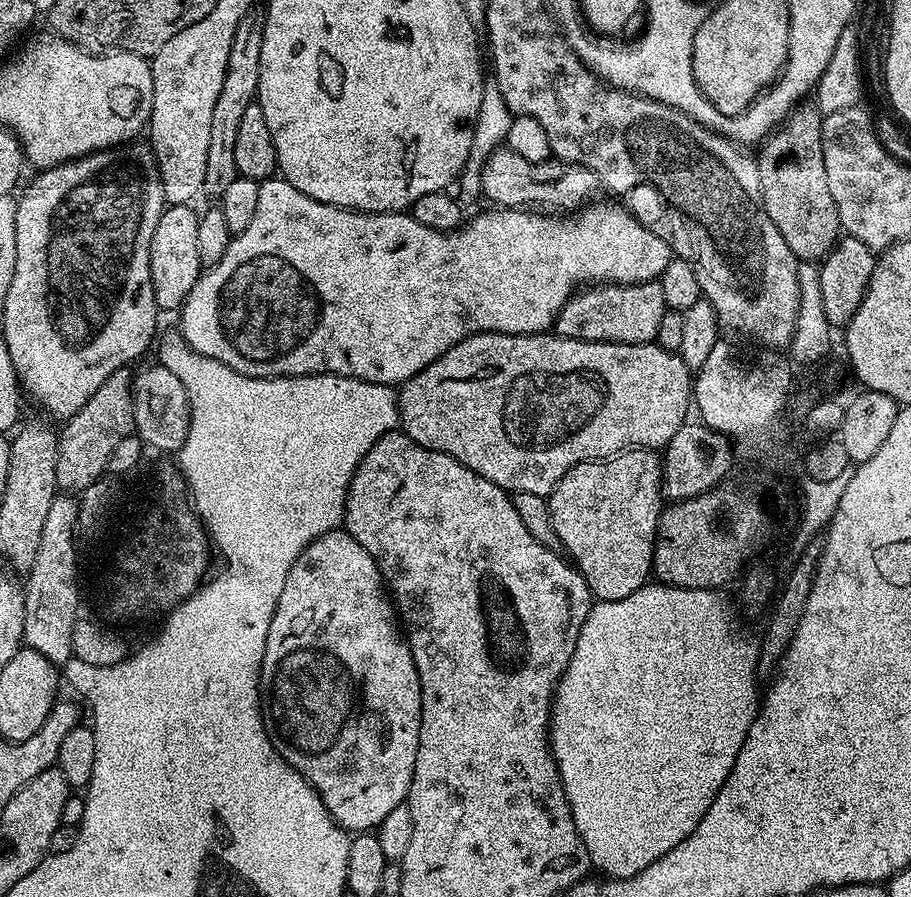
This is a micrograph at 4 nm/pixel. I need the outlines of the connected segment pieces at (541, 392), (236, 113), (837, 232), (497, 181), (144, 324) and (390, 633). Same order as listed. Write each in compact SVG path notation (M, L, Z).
M478 332L478 333L476 333L476 335L474 335L474 336L467 336L467 338L466 338L466 339L465 339L465 340L463 340L463 341L462 341L462 342L458 342L458 343L457 343L457 344L456 344L456 345L455 345L455 346L453 346L453 347L452 347L452 349L451 349L451 350L450 350L450 351L449 351L449 352L447 352L447 353L446 353L446 354L442 354L442 355L441 355L441 356L440 356L440 357L439 357L439 358L437 358L437 359L436 359L436 360L435 360L435 361L434 361L434 363L432 363L432 364L431 364L431 365L430 365L430 366L426 366L426 367L425 367L425 368L424 368L424 369L423 369L423 370L421 370L421 372L419 372L419 373L418 373L418 374L414 374L414 375L413 375L413 376L412 376L412 377L411 377L411 378L409 378L409 379L408 379L408 380L405 380L405 381L404 381L404 383L403 383L403 385L402 385L402 387L401 387L401 388L400 388L400 389L399 389L399 392L398 392L398 403L399 403L399 406L400 406L400 422L399 422L399 427L400 427L400 428L401 428L401 429L402 429L402 430L403 430L403 431L404 431L404 432L405 432L405 434L406 434L406 435L408 435L408 436L409 436L409 438L410 438L410 439L412 439L412 440L413 440L413 441L414 441L414 442L418 442L418 446L422 446L422 447L423 447L423 448L428 448L428 449L429 449L429 450L430 450L430 451L432 451L432 452L441 452L441 453L442 453L442 454L446 454L446 455L447 455L447 456L449 456L449 457L450 457L450 458L454 458L454 459L455 459L455 460L457 460L457 461L458 461L458 462L462 462L462 466L466 466L466 467L467 467L467 468L469 468L469 469L470 469L470 470L474 470L474 474L475 474L475 475L476 475L476 476L481 476L481 477L482 477L482 478L486 478L486 479L487 479L487 480L489 480L489 481L490 481L490 482L494 482L494 483L495 483L495 484L497 484L497 485L498 485L498 486L499 486L499 488L502 488L502 489L504 489L504 491L505 491L505 492L507 492L507 493L509 493L509 494L511 494L511 493L513 493L513 492L525 492L525 493L526 493L526 494L538 494L538 495L539 495L539 496L543 496L543 497L545 497L545 498L547 498L547 497L549 497L549 496L551 496L551 494L552 494L552 491L553 491L553 490L554 490L554 486L555 486L555 485L556 485L556 484L557 484L557 483L558 483L558 481L560 481L560 479L561 479L561 478L563 478L563 476L565 476L565 474L567 474L567 472L569 472L569 471L570 471L570 470L571 470L571 469L572 469L572 467L573 467L573 466L575 466L575 464L585 464L585 463L586 463L586 461L587 461L587 460L606 460L606 459L608 459L608 457L610 457L610 456L618 456L618 455L620 455L620 453L621 453L621 452L627 452L627 451L629 451L629 450L631 450L631 449L634 449L634 448L647 448L647 449L649 449L649 450L660 450L660 449L663 449L663 447L664 447L664 445L666 445L666 444L668 444L668 443L669 443L669 442L670 442L670 438L674 438L674 434L678 434L678 430L679 430L679 429L680 429L680 428L681 428L681 427L682 427L682 426L683 426L683 425L684 425L684 424L685 424L685 423L686 423L686 421L687 421L687 420L688 420L688 419L689 419L689 416L688 416L688 408L689 408L689 412L690 412L690 405L691 405L691 404L692 404L692 403L693 403L693 400L694 400L694 376L693 376L693 373L692 373L692 372L691 372L691 371L690 371L690 369L689 369L689 368L688 368L688 367L687 367L687 366L686 366L686 362L685 362L685 361L684 361L684 360L683 360L683 359L682 359L682 357L680 357L680 356L679 356L679 355L678 355L678 354L677 354L677 353L675 353L675 352L671 352L671 351L670 351L670 350L666 350L666 349L665 349L665 348L662 348L662 347L660 347L660 345L659 345L659 344L657 344L657 343L655 343L655 342L653 342L653 343L651 343L651 344L603 344L603 343L602 343L602 342L586 342L586 341L585 341L585 340L567 340L567 338L565 338L565 337L564 337L564 336L558 336L558 335L555 335L555 334L537 334L537 335L535 335L535 336L511 336L511 335L510 335L510 334L502 334L502 333L501 333L501 332Z
M260 14L244 16L234 30L234 42L230 42L230 58L226 58L226 78L222 78L222 90L218 90L218 102L214 102L214 111L210 118L210 142L206 146L203 190L205 197L219 198L226 194L230 182L234 182L238 174L234 162L234 141L238 139L238 125L242 122L242 114L246 114L246 106L256 100L263 33L264 18Z
M815 106L804 107L793 108L783 125L763 141L757 164L766 214L786 238L786 246L790 246L797 261L819 262L841 239L842 229L826 178L826 158L822 158L822 113Z
M501 146L490 154L482 170L483 199L493 200L493 205L500 208L523 208L525 210L539 210L544 214L572 214L585 207L593 199L591 197L598 189L596 176L586 166L571 164L565 160L549 158L538 162L526 162L514 150Z
M129 142L123 146L103 148L100 152L92 152L89 156L80 156L76 160L67 160L53 168L46 168L35 173L36 177L28 184L28 189L16 200L16 261L14 262L14 278L10 278L10 290L6 290L6 310L2 314L4 332L2 338L10 350L10 362L14 362L17 381L28 396L36 404L41 404L48 412L61 416L61 421L68 421L114 374L119 368L128 368L131 360L136 360L148 347L153 347L157 339L156 332L156 299L154 286L150 278L150 242L154 238L154 226L158 226L158 218L164 212L166 201L164 187L160 181L160 171L156 165L156 156L147 143Z
M333 530L312 540L301 550L290 574L286 574L286 586L282 586L276 613L272 615L270 630L266 634L266 650L260 667L260 713L264 715L264 725L274 750L278 750L278 754L290 766L294 766L294 770L298 770L302 778L311 782L332 819L349 833L364 834L379 828L382 818L386 818L390 810L407 801L420 745L420 679L376 559L347 530Z

